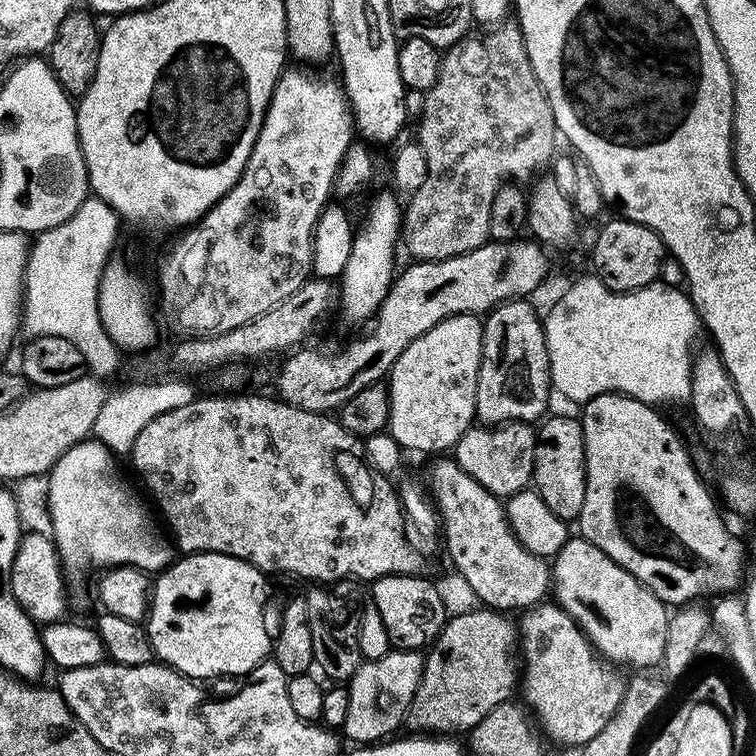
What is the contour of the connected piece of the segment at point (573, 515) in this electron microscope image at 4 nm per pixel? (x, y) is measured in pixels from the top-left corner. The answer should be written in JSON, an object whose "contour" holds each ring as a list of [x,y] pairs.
{"contour":[[[549,415],[538,428],[539,440],[533,460],[531,483],[542,502],[546,502],[546,506],[550,506],[550,510],[554,510],[558,518],[565,522],[576,522],[580,518],[582,502],[586,502],[588,475],[584,465],[584,425],[577,417],[575,420],[572,416],[551,416]]]}

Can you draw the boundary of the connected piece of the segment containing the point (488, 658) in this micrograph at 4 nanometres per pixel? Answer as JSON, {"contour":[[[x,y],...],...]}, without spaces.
{"contour":[[[481,608],[472,613],[459,614],[457,617],[449,619],[432,641],[424,656],[424,669],[422,670],[422,678],[418,682],[418,690],[414,694],[414,698],[408,707],[406,717],[407,727],[412,727],[416,734],[452,734],[448,732],[464,732],[471,733],[472,729],[478,726],[478,722],[482,722],[482,718],[486,718],[486,714],[490,714],[490,710],[494,710],[494,706],[505,703],[509,699],[508,694],[512,690],[512,644],[514,648],[514,624],[507,620],[505,613],[500,610],[491,610]]]}

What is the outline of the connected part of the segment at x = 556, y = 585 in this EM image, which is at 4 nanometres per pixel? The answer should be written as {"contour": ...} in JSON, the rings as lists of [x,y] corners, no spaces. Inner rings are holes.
{"contour":[[[569,538],[551,561],[550,584],[554,589],[555,603],[576,621],[588,643],[605,661],[633,664],[632,668],[636,670],[659,665],[669,609],[646,585],[638,582],[634,574],[602,554],[598,546],[583,538]]]}

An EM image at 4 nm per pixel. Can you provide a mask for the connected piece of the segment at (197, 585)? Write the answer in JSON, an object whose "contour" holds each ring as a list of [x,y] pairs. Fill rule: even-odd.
{"contour":[[[198,552],[192,555],[181,555],[173,559],[163,571],[155,577],[152,585],[152,594],[148,606],[146,617],[146,631],[152,650],[157,661],[163,662],[170,668],[176,669],[181,676],[188,677],[193,682],[200,680],[212,680],[215,676],[244,676],[252,673],[263,660],[269,659],[274,648],[274,640],[270,635],[270,628],[264,625],[264,603],[268,600],[268,588],[264,585],[265,573],[252,564],[247,564],[244,560],[239,560],[233,556],[216,552]]]}

